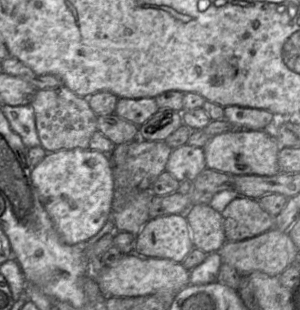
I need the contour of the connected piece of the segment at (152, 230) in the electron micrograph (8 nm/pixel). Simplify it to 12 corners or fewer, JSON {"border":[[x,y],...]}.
{"border":[[184,214],[150,219],[134,253],[182,263],[194,248]]}

